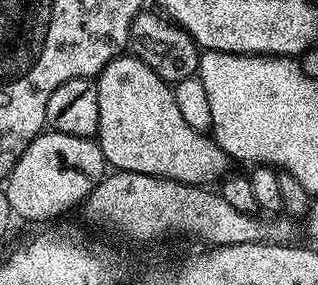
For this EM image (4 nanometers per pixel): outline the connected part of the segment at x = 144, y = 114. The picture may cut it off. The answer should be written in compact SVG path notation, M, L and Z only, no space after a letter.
M125 52L112 58L95 79L99 96L99 128L95 141L101 147L106 163L113 170L139 172L156 178L169 178L172 182L186 182L188 186L213 184L230 173L231 159L219 148L208 133L191 128L179 113L170 83L156 74L143 60Z

